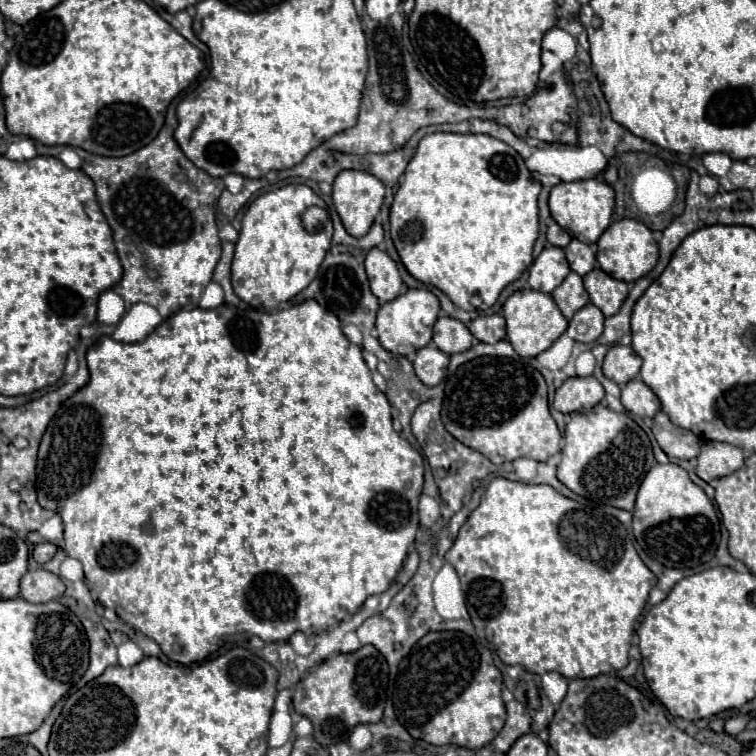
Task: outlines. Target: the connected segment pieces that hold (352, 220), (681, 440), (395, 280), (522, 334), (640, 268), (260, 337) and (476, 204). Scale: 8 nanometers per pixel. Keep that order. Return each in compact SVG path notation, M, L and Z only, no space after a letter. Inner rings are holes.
M341 171L333 183L335 209L353 237L363 237L385 199L385 185L365 171Z
M659 411L653 419L653 435L671 459L693 459L699 455L701 439L691 431L673 425L663 411Z
M377 247L371 249L365 257L365 269L371 283L371 291L377 299L381 299L381 303L387 303L399 297L403 281L395 261L385 251L379 251Z
M533 289L515 291L505 301L503 315L507 321L507 341L513 345L513 349L521 357L537 357L539 353L549 349L549 345L553 345L553 341L559 335L563 335L569 325L569 321L563 317L559 307L555 305L553 297L547 293L541 293L541 291L533 291Z
M621 219L607 227L607 231L597 241L597 263L613 279L633 283L645 277L659 259L659 247L647 225L635 219Z
M309 299L309 301L303 301L301 305L293 305L289 309L277 311L277 313L259 313L255 309L247 309L247 311L239 313L231 305L221 305L217 309L199 309L199 307L197 309L179 309L171 317L167 317L145 341L119 343L119 341L115 341L111 337L101 337L87 351L87 365L89 365L89 373L91 373L89 383L61 405L61 409L51 419L47 431L45 431L43 439L41 439L39 461L37 461L39 505L45 507L45 509L53 509L53 511L57 511L61 515L61 519L65 523L65 539L63 539L65 547L63 547L63 551L69 557L79 559L83 563L87 585L97 595L97 601L103 607L115 609L117 615L125 623L129 623L135 631L141 631L143 635L155 639L159 643L161 651L171 661L179 661L183 665L189 665L189 663L195 663L195 661L203 661L207 655L215 653L221 647L221 639L223 641L235 641L235 639L241 639L241 637L257 635L265 643L273 643L273 641L287 641L295 631L301 631L305 635L317 635L317 631L325 631L329 627L337 627L347 615L357 613L367 597L379 595L379 593L389 589L389 585L395 579L397 571L401 569L401 565L403 565L403 561L407 557L407 551L409 551L409 547L415 541L415 533L419 529L417 505L419 505L419 495L423 493L423 473L425 473L423 457L419 455L417 449L411 447L411 443L407 439L403 439L399 433L395 433L393 423L391 423L391 405L389 405L385 393L381 393L375 387L375 383L371 379L371 371L369 371L369 367L363 361L361 347L347 341L347 337L341 331L339 319L333 313L329 313L327 309L323 309L317 301Z
M431 133L425 135L419 141L419 147L415 151L415 157L409 161L407 171L403 175L403 181L399 185L399 191L395 193L395 201L391 205L391 237L397 247L397 253L405 265L405 269L421 283L433 285L441 289L457 307L465 311L485 311L489 309L499 293L503 291L505 285L517 281L521 273L533 263L533 245L539 237L539 207L537 207L537 197L541 193L541 183L531 175L527 169L523 157L507 143L491 137L491 135L461 135L461 133Z

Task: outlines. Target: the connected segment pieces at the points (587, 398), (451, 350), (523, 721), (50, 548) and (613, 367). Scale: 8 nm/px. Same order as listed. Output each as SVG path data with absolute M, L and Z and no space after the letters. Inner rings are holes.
M571 377L557 389L553 407L561 413L573 413L595 407L603 397L603 385L595 377Z
M441 315L435 323L435 335L433 335L433 343L447 355L455 355L461 351L467 351L473 345L473 335L469 333L469 329L449 317L449 315Z
M509 701L505 707L507 707L507 721L499 731L499 735L493 739L493 749L501 753L507 753L513 741L517 741L517 737L531 731L531 717L519 701Z
M41 543L41 545L35 545L35 549L33 549L33 557L41 565L47 563L55 553L57 553L57 547L53 543Z
M611 345L605 361L603 361L603 373L607 379L623 385L629 383L639 375L641 369L641 357L631 349L623 345Z

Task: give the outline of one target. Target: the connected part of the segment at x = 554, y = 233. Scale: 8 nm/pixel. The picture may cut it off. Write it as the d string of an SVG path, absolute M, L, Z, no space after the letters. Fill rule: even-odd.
M551 223L547 229L547 241L555 247L565 247L565 245L569 245L571 235L563 227L559 227L557 223Z

